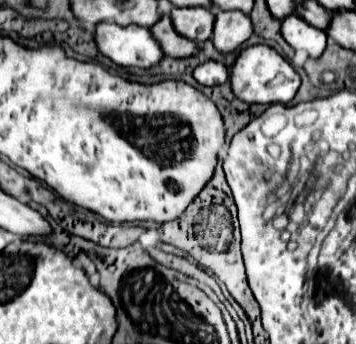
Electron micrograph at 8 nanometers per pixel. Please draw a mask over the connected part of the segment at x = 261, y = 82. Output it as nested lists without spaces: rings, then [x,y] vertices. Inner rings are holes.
[[[250,46],[236,58],[236,64],[230,70],[230,84],[234,94],[248,104],[288,104],[300,88],[300,76],[292,68],[292,64],[282,58],[274,48]],[[280,74],[284,74],[284,82],[272,84],[272,80],[276,80]]]

